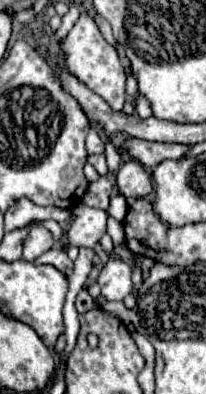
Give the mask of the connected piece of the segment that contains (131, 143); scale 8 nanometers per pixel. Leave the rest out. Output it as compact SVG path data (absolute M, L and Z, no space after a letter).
M137 137L125 139L125 147L127 147L129 155L147 169L155 169L165 159L181 159L189 149L189 145L155 143L155 141L145 141L145 139L137 139Z

